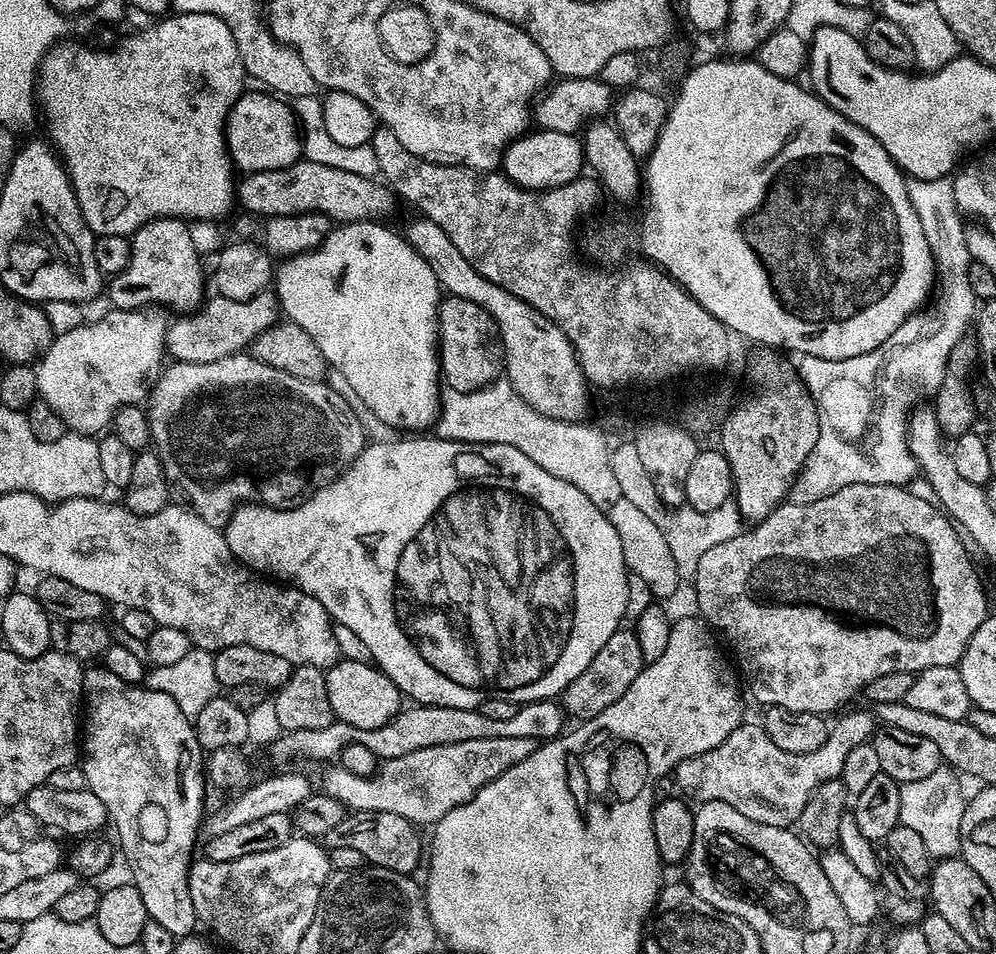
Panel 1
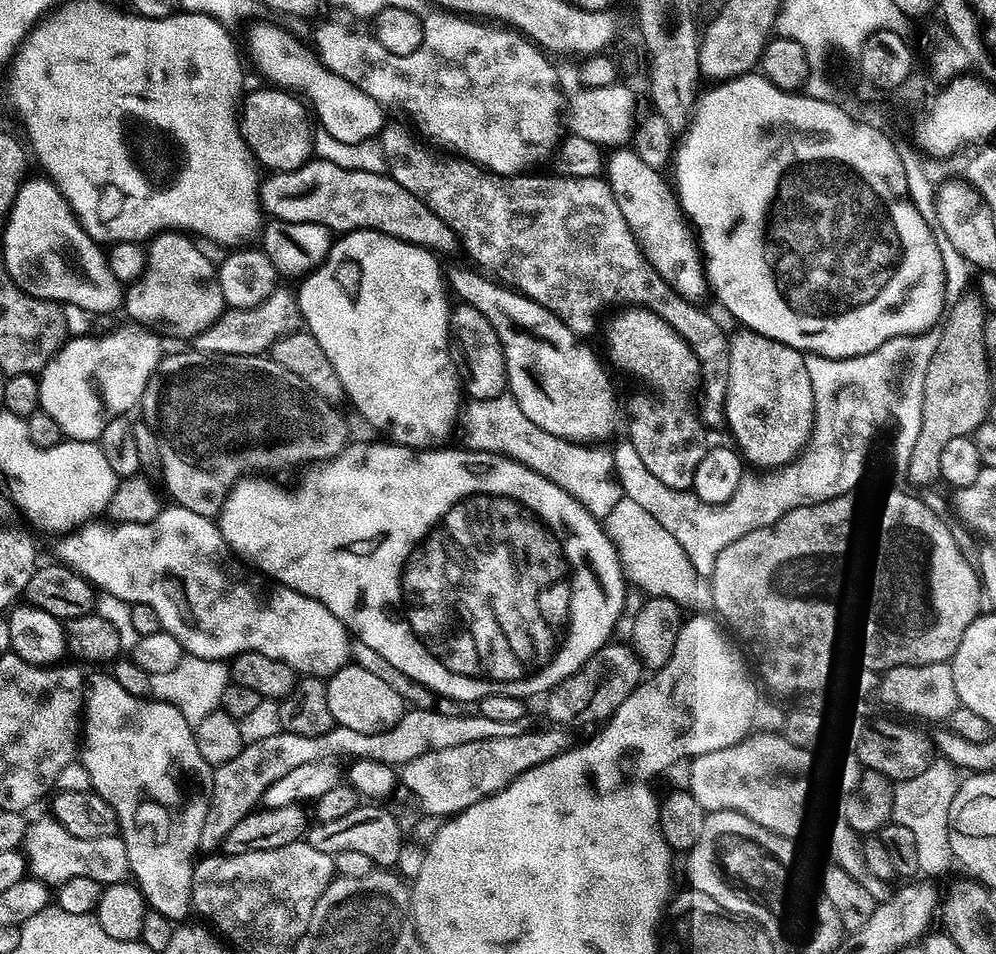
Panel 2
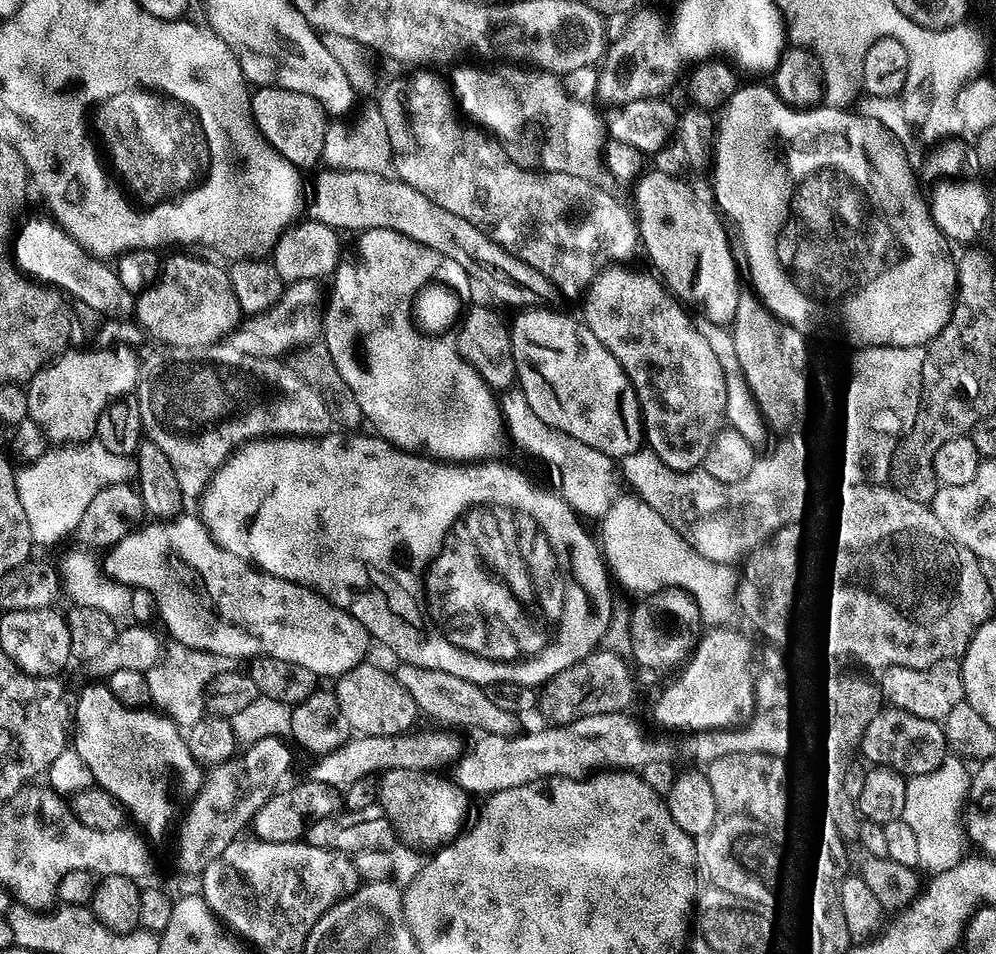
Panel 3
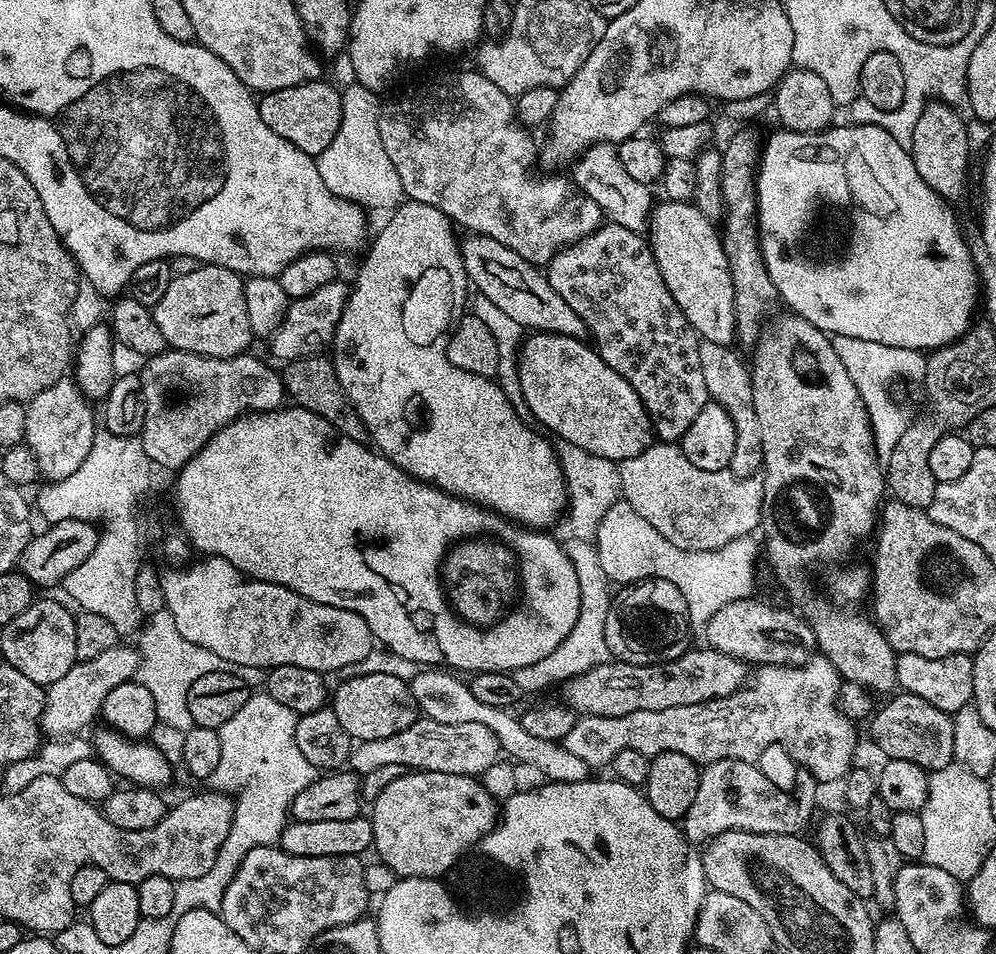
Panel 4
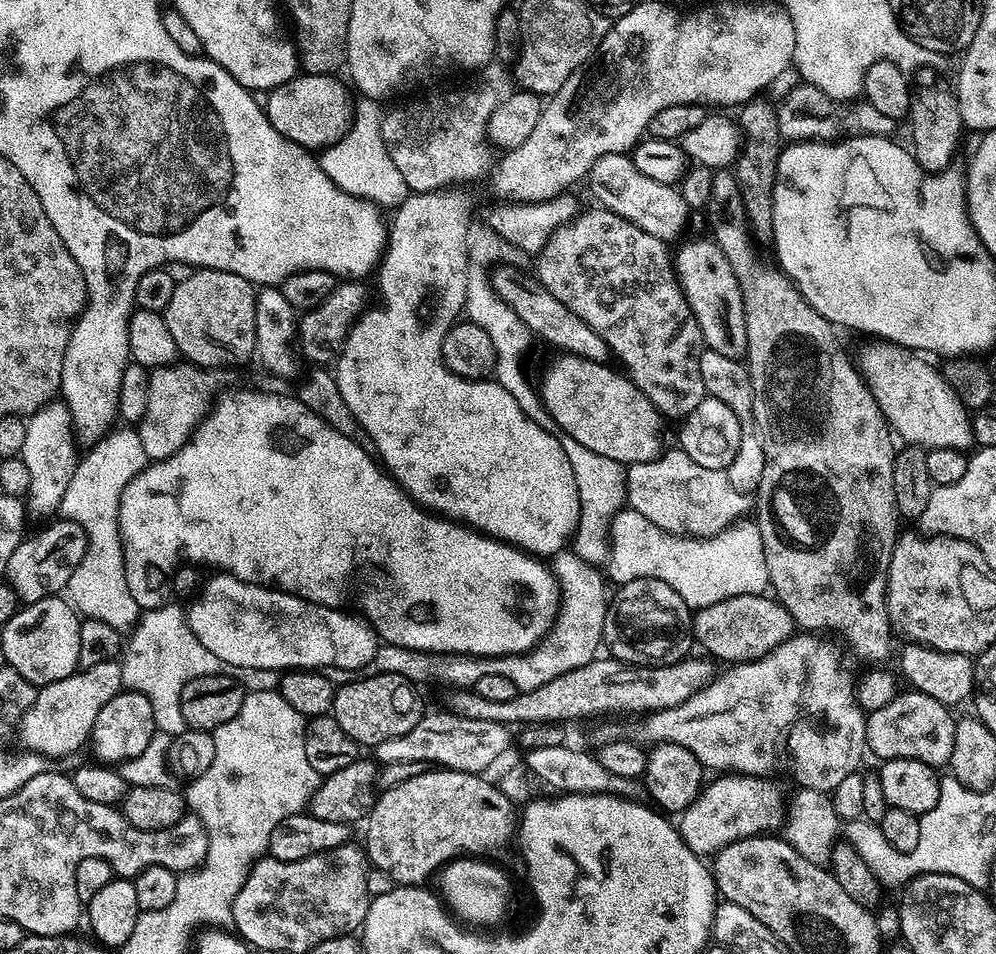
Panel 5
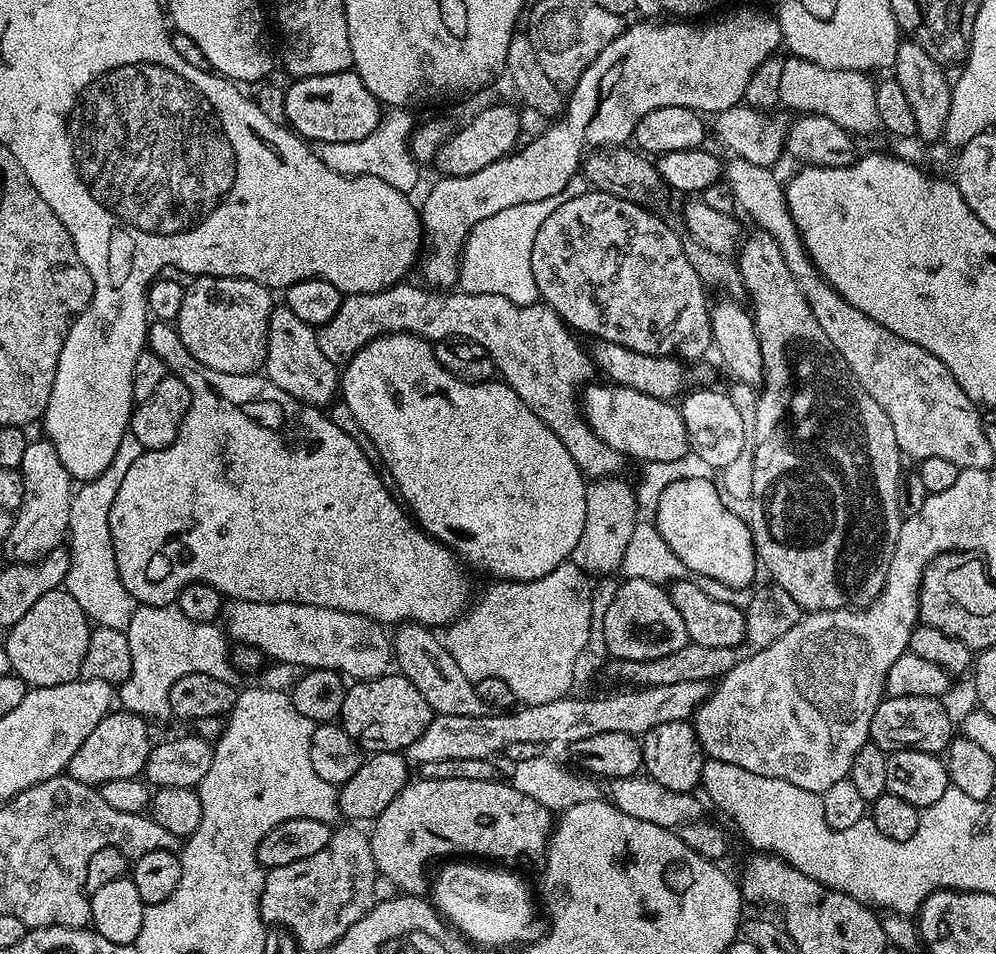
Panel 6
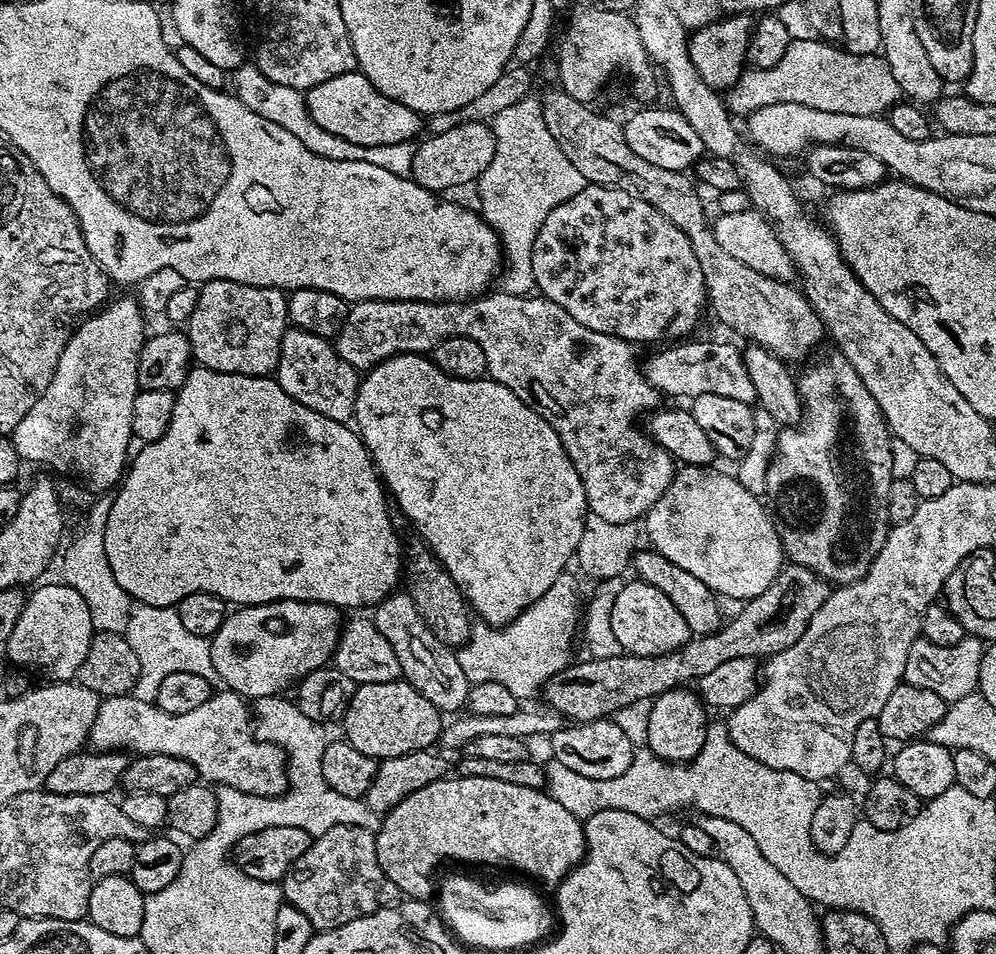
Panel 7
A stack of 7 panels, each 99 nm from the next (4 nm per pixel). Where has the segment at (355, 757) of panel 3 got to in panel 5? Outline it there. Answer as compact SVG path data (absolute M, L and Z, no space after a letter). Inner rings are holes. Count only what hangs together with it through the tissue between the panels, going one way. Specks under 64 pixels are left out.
M447 710L429 711L418 722L418 726L402 734L402 738L390 738L390 742L375 745L374 756L381 765L427 761L449 772L480 774L485 771L484 760L488 764L494 763L503 754L504 748L514 744L513 733L511 736L508 732L511 731L498 722L478 722L478 718L462 718Z

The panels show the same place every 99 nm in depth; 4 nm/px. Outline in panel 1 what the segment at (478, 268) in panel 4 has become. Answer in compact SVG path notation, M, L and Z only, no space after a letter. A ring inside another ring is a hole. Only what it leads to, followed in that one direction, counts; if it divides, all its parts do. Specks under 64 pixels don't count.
M301 158L296 161L295 164L291 164L288 168L279 168L278 170L266 170L265 172L250 172L243 177L244 181L237 183L234 188L234 196L240 204L245 213L257 214L256 212L261 212L261 217L267 218L270 216L289 216L290 214L302 214L303 212L321 212L326 214L328 219L333 222L339 222L340 224L355 224L357 220L375 220L377 222L383 221L384 216L388 216L392 211L395 210L396 204L398 205L397 197L394 195L391 188L387 184L381 182L379 179L373 178L371 176L359 176L358 174L349 174L346 170L334 170L332 166L322 166L318 162L307 158Z

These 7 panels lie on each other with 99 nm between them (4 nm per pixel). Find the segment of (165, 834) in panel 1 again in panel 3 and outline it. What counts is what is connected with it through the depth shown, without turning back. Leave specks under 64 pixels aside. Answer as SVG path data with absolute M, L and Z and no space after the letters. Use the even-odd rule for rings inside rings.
M96 682L100 684L90 684L88 685L80 694L80 698L74 702L74 732L76 728L76 741L74 741L74 747L76 753L86 762L86 766L90 766L90 774L94 774L96 779L95 787L105 788L107 792L113 796L117 802L120 803L127 813L137 816L140 820L145 820L148 824L160 824L168 815L171 814L172 808L168 805L168 792L188 792L187 794L194 794L200 789L200 783L204 780L205 773L202 771L196 760L193 759L190 754L190 750L186 746L184 741L184 736L182 735L181 729L176 727L176 723L169 720L167 716L161 714L159 711L145 710L144 708L127 708L124 704L118 702L114 698L114 694L108 689L107 683Z

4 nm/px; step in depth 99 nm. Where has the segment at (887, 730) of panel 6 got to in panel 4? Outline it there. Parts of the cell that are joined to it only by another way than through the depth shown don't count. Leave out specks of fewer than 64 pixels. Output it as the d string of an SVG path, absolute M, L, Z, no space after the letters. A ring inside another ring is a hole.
M901 691L900 696L893 695L889 704L875 709L871 717L872 740L885 753L889 760L905 760L922 766L929 773L942 770L953 763L954 726L952 716L938 710L938 706L930 706L926 698L918 698L914 694Z

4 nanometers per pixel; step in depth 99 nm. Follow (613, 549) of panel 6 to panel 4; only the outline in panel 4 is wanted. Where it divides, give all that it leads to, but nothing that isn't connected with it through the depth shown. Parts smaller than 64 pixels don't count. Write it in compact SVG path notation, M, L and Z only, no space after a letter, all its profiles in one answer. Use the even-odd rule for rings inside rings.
M566 442L561 443L558 455L568 492L566 515L562 520L562 524L565 524L567 530L565 533L574 539L595 541L602 518L606 516L609 508L619 503L621 499L619 467L613 460L590 455L588 451Z

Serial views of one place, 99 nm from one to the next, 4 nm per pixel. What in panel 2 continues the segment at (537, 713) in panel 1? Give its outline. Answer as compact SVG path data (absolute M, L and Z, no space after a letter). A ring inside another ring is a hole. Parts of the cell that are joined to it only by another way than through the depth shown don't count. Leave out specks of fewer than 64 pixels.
M409 707L404 717L382 734L358 734L358 730L334 726L326 734L317 736L303 736L282 730L270 738L245 744L238 758L230 758L230 762L215 765L208 797L208 813L200 831L199 851L204 854L215 853L223 845L226 834L234 830L234 825L242 822L242 818L246 818L246 814L263 801L268 787L278 782L282 774L290 774L290 770L305 762L348 756L352 760L373 760L403 766L427 752L450 750L450 746L466 746L466 742L482 742L490 738L514 738L526 730L526 724L520 720L500 720L504 718L492 714L447 716L444 712L436 711L435 707Z

